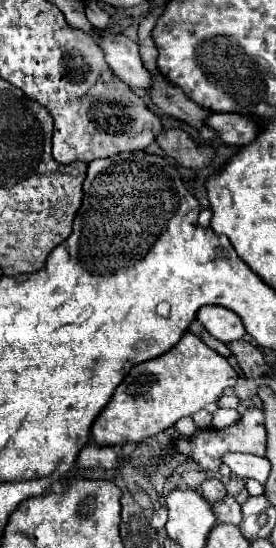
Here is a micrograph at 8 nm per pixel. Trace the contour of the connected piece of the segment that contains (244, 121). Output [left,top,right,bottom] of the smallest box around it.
[205,112,259,146]

